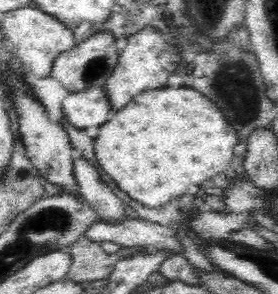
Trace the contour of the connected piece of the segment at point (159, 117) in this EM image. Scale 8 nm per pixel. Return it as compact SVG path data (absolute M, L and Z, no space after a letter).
M160 88L145 92L137 94L134 102L118 110L116 116L100 127L95 138L94 155L100 169L110 174L129 197L154 208L170 202L174 196L186 194L192 184L200 184L202 180L224 172L234 158L232 148L238 142L238 134L226 122L222 110L198 90Z

